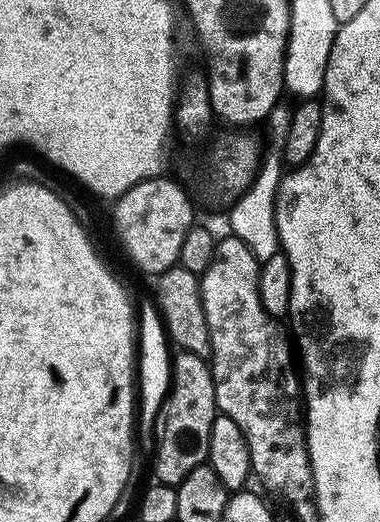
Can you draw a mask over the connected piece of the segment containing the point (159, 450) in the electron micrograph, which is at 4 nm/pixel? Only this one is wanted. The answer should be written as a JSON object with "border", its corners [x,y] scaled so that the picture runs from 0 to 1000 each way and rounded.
{"border":[[[463,672],[450,690],[447,743],[405,818],[405,918],[416,925],[468,931],[497,900],[521,889],[547,887],[550,824],[561,824],[568,795],[566,734],[555,722],[553,695],[508,674]]]}

